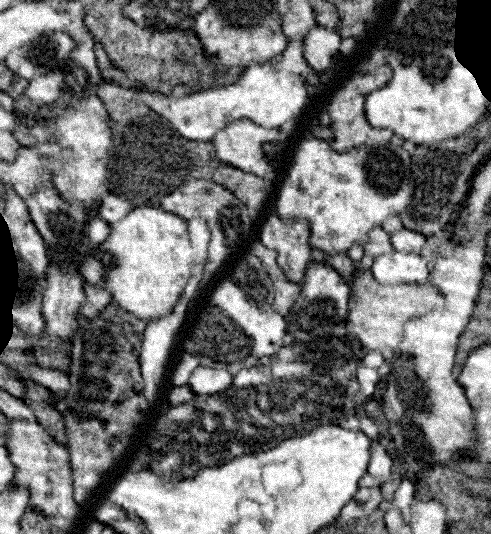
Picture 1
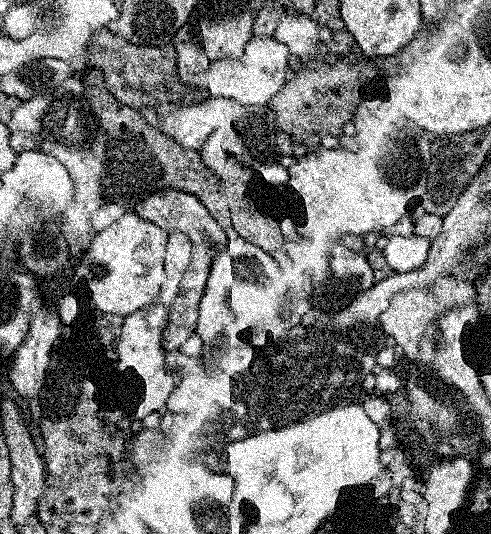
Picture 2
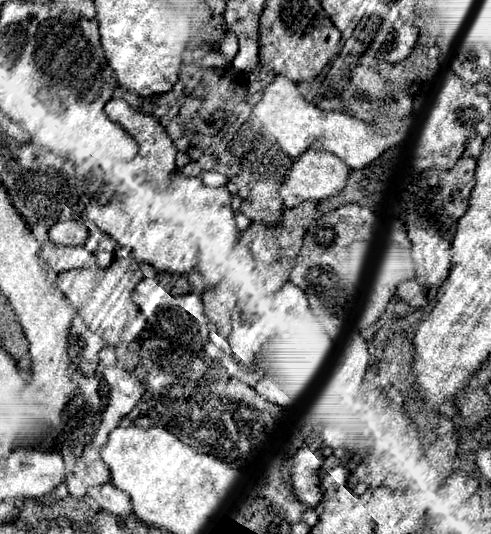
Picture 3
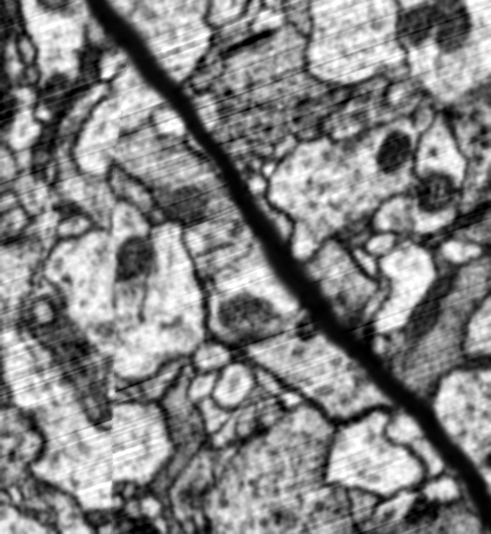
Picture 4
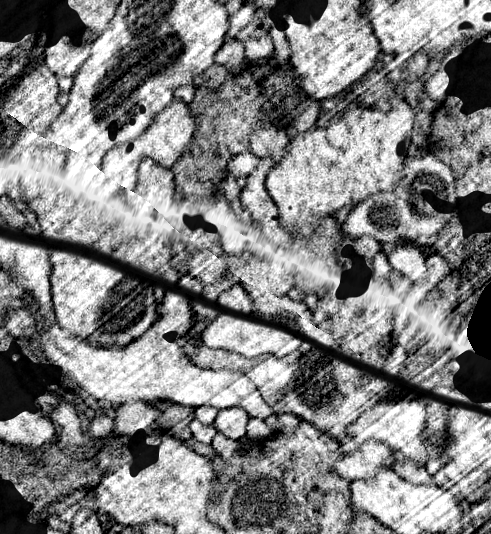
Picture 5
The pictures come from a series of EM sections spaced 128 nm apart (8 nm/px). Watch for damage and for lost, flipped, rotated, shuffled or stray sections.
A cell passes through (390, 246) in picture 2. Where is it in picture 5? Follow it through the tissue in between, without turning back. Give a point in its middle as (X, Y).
(407, 259)

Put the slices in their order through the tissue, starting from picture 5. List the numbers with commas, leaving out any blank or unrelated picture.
5, 4, 3, 1, 2

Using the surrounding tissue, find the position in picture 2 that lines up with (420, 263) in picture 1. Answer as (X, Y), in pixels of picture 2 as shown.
(436, 245)

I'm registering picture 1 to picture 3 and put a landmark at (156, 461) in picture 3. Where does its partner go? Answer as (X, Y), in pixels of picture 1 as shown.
(325, 459)

